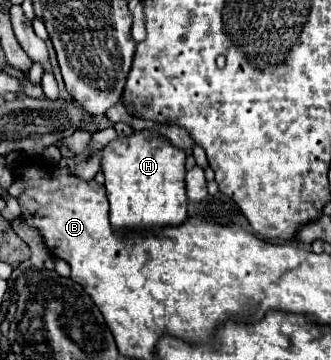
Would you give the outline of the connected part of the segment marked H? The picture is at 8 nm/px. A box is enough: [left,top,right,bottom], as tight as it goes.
[101,130,187,230]

